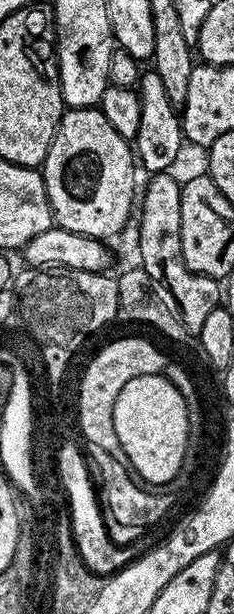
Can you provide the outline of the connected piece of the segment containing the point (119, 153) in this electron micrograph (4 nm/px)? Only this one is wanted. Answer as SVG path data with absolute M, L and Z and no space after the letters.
M92 107L90 109L67 109L63 114L63 118L59 121L59 130L55 132L55 138L53 143L49 147L47 152L47 158L44 159L41 166L41 172L43 175L43 181L47 184L47 198L51 200L51 211L54 220L57 222L58 228L68 229L74 233L80 233L81 235L89 235L90 237L98 237L100 239L108 239L114 233L119 233L127 225L127 220L132 220L133 209L131 213L131 200L136 200L137 197L137 185L135 189L135 169L137 170L137 161L133 156L132 146L129 141L118 134L114 129L113 124L109 123L99 107Z

